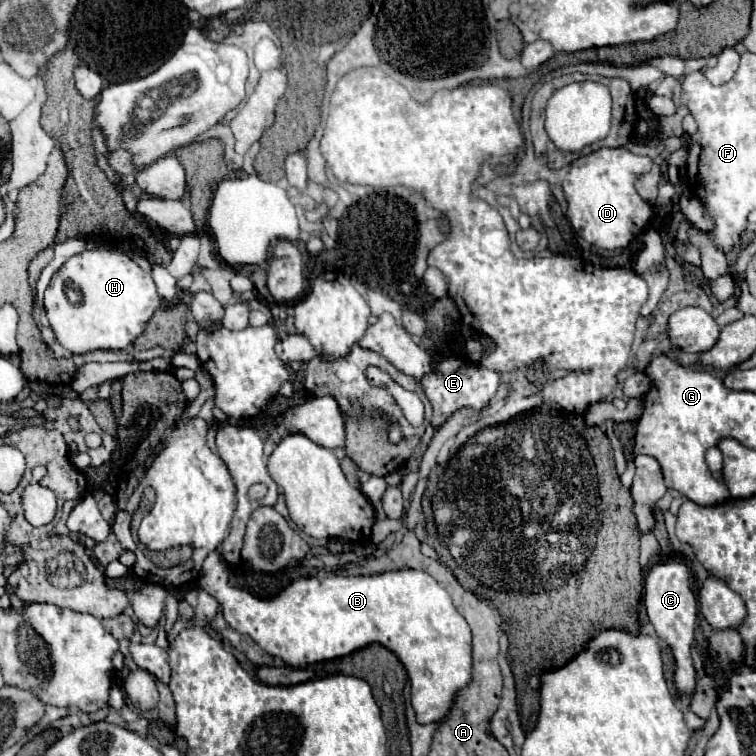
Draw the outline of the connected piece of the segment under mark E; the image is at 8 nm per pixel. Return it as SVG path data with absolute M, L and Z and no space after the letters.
M441 355L441 357L437 357L437 369L421 379L421 387L433 407L431 423L433 423L433 427L441 427L447 421L447 417L461 407L475 407L475 409L485 407L497 393L499 373L473 365L473 363L465 361L463 357Z

